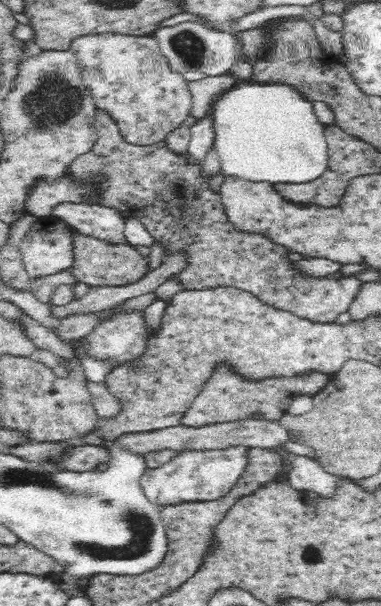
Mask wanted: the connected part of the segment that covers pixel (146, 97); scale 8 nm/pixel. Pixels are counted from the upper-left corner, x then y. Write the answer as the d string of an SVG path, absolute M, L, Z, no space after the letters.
M114 32L85 35L73 39L68 51L75 56L80 76L90 90L97 109L105 111L115 120L127 143L150 146L152 143L163 141L191 115L192 95L188 90L188 81L171 68L153 35L123 35Z

